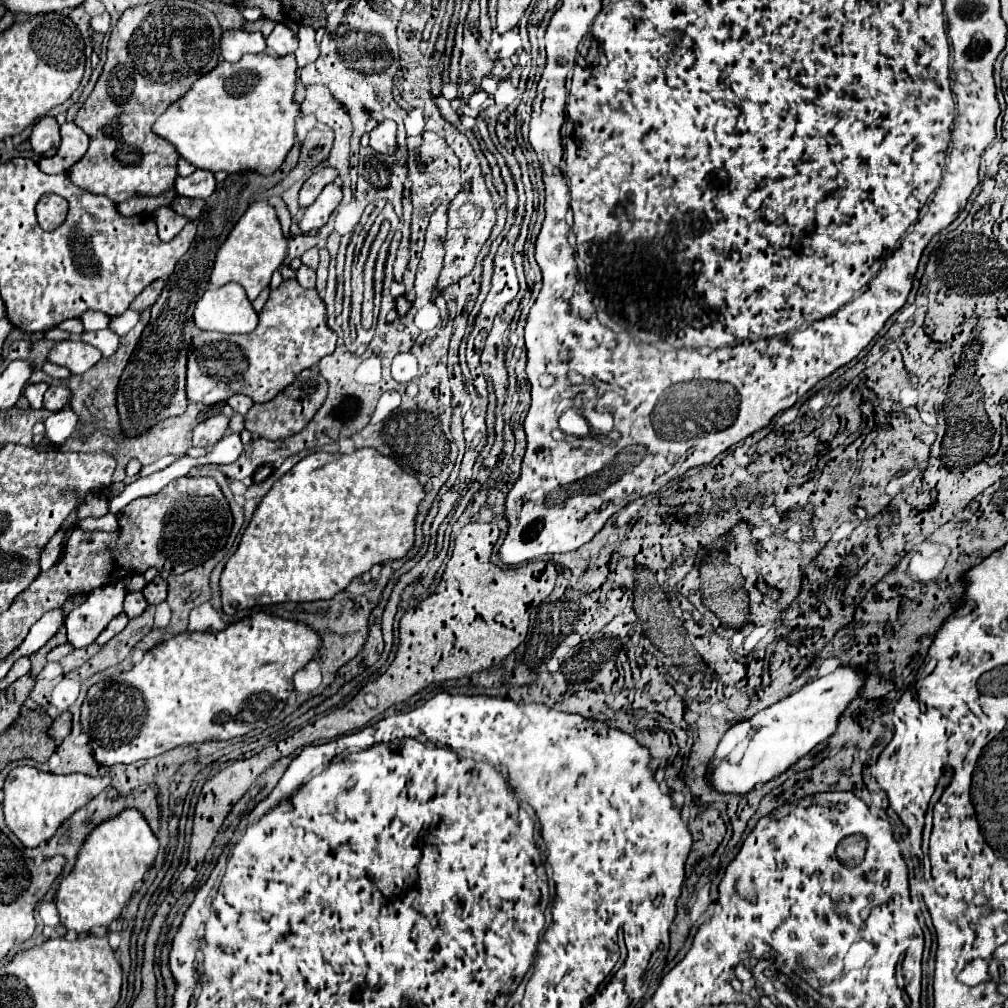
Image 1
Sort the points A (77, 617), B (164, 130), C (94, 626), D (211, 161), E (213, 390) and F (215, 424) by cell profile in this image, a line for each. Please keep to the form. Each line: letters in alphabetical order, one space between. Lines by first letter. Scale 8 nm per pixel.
A C
B D
E
F

